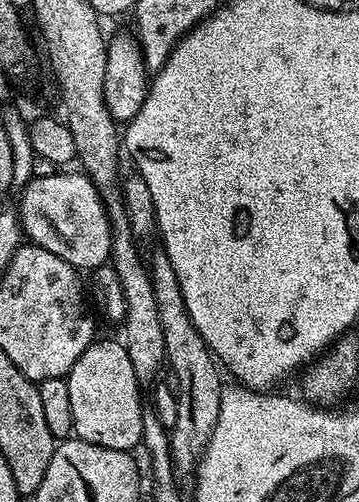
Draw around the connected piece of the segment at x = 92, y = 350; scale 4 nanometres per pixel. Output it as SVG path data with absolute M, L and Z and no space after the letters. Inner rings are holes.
M95 338L93 343L80 353L76 365L72 365L70 374L65 376L68 385L68 397L72 401L73 434L92 445L100 445L104 449L133 452L142 442L142 391L136 369L132 369L132 360L128 358L128 349L117 338Z

